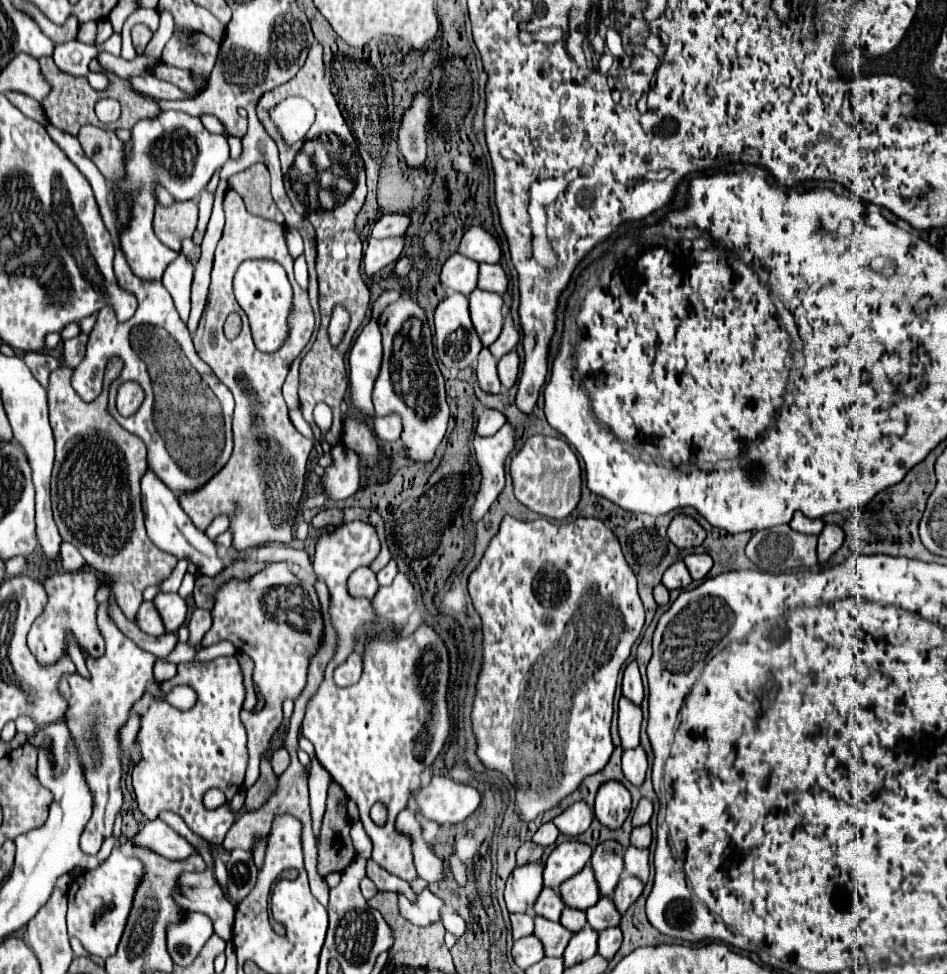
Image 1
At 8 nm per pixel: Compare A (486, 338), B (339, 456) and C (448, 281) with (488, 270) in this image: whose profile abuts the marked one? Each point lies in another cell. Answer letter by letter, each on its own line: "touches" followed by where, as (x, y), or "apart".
A: touches (488, 291)
B: apart
C: touches (477, 274)

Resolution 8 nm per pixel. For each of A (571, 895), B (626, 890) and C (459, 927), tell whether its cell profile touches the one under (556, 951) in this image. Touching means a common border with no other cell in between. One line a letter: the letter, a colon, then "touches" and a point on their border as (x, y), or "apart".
A: apart
B: apart
C: apart

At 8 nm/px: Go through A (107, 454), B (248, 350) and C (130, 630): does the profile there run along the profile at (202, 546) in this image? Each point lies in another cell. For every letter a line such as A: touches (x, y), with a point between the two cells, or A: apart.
A: touches (144, 522)
B: touches (187, 514)
C: apart

